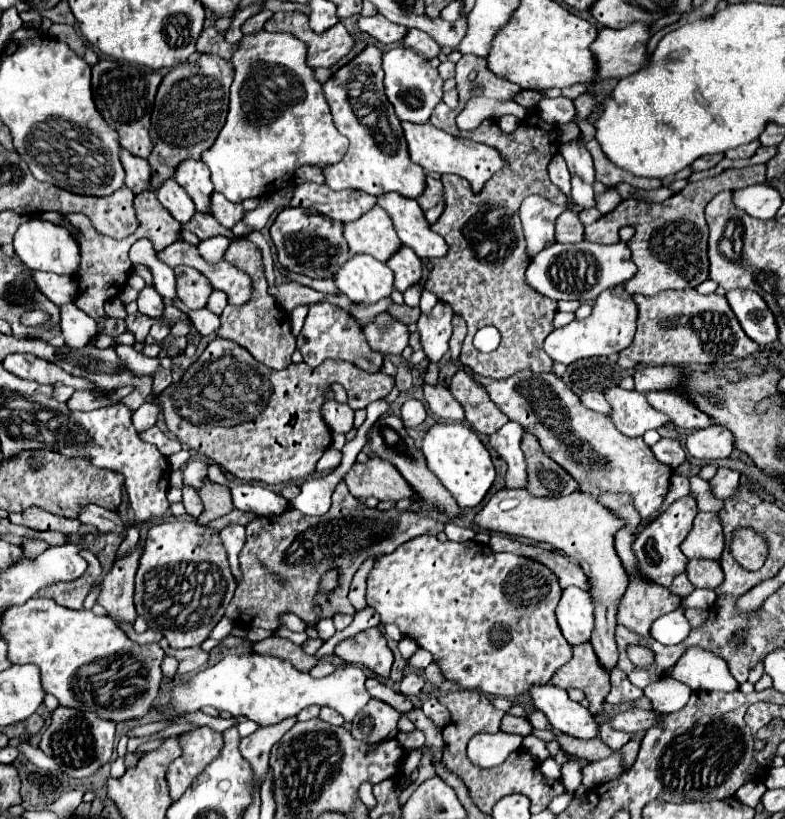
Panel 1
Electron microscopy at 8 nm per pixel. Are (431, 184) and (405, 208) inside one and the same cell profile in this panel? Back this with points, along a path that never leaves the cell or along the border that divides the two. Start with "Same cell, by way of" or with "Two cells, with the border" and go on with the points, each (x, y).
Two cells, with the border (415, 199), (418, 202), (418, 205), (420, 205), (420, 207), (422, 208), (423, 214), (425, 215), (425, 218), (428, 220), (428, 223), (431, 224)

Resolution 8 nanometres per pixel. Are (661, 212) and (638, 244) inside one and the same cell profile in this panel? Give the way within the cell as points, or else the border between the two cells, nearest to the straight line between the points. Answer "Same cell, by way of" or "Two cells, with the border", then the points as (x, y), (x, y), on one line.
Same cell, by way of (638, 237)

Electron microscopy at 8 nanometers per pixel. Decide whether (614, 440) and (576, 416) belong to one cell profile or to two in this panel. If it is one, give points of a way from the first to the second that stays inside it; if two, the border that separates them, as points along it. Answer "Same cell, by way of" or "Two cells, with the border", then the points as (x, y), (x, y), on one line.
Same cell, by way of (595, 427)

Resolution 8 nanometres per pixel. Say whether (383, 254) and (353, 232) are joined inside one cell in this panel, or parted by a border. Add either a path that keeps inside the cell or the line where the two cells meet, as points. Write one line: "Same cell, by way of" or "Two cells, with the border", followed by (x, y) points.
Same cell, by way of (358, 243)

